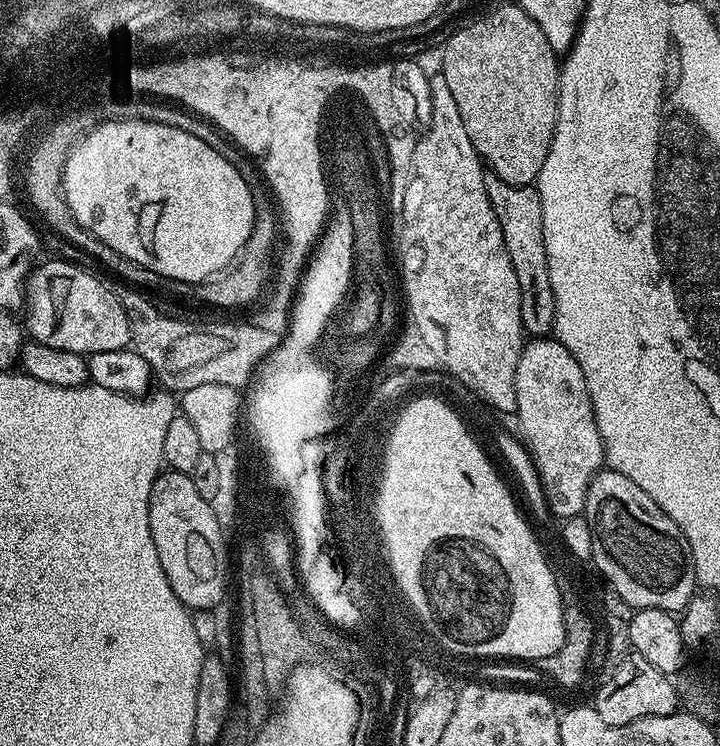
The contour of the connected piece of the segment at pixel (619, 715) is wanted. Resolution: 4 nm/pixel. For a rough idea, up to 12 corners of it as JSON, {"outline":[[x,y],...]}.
{"outline":[[635,654],[594,693],[598,718],[626,726],[678,708],[669,673]]}

